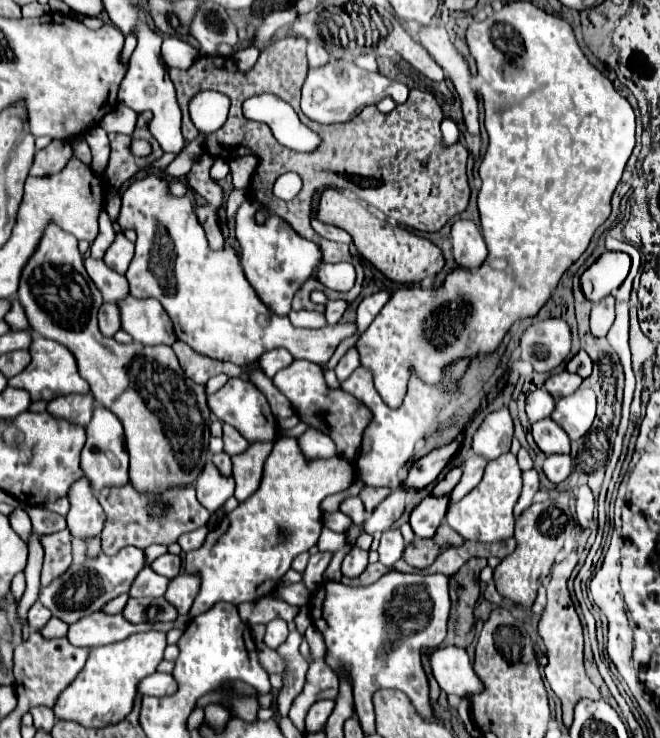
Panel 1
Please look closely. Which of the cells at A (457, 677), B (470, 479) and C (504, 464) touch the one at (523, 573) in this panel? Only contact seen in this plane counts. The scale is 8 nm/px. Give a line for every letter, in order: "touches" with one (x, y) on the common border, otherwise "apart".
A: apart
B: apart
C: touches (513, 527)

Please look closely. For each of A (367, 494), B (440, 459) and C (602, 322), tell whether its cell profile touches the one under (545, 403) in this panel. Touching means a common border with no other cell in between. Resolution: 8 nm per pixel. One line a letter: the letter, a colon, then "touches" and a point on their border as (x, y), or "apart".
A: apart
B: apart
C: apart

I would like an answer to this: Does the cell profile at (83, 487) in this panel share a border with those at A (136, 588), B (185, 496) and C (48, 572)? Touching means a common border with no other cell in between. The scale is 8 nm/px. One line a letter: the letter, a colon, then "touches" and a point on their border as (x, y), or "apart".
A: apart
B: touches (104, 513)
C: touches (70, 533)

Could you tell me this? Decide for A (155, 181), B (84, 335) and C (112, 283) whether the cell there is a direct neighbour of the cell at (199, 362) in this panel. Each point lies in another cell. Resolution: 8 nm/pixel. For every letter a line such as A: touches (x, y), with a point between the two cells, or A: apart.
A: touches (208, 357)
B: touches (183, 369)
C: apart

